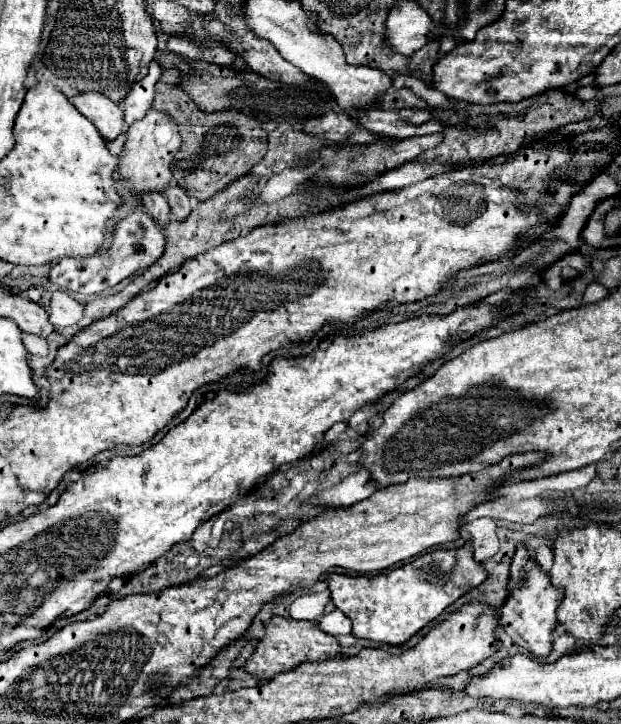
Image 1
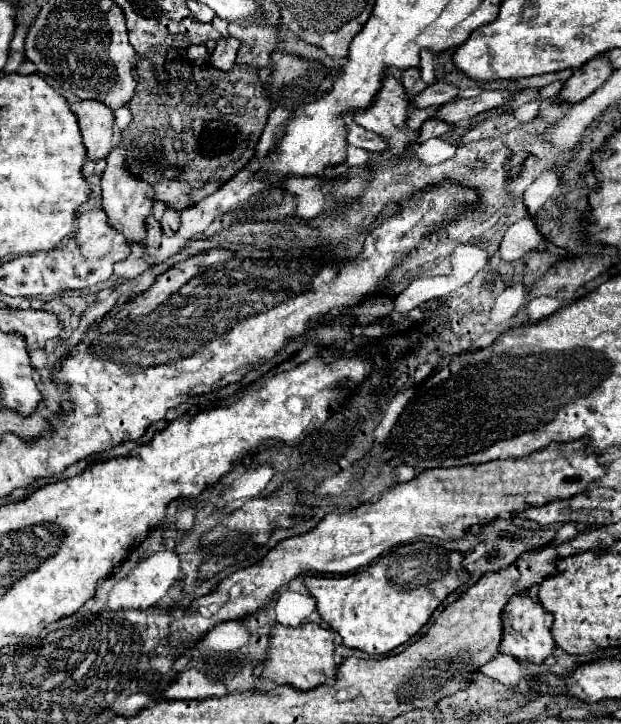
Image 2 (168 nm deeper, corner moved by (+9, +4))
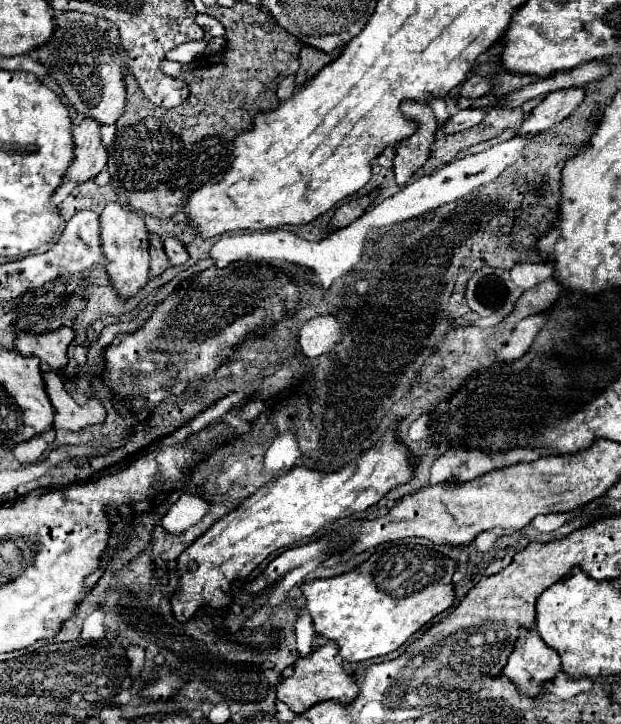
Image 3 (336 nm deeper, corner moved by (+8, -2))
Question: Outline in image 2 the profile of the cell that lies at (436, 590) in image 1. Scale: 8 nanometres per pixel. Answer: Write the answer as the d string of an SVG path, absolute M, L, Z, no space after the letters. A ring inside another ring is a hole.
M410 542L394 548L364 570L346 576L306 576L304 584L316 598L316 610L338 630L344 646L368 654L386 654L408 642L432 616L438 604L470 574L462 568L462 554L448 552L426 542ZM428 568L430 572L420 572Z

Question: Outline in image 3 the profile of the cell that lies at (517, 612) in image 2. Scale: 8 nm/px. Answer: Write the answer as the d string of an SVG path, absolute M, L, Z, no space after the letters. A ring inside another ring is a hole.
M525 630L503 668L503 676L507 676L523 696L537 698L559 670L561 660L557 652L547 648L535 630Z

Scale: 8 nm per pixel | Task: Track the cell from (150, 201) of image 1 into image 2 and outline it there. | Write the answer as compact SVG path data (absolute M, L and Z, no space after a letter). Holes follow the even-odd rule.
M150 216L146 220L146 244L152 246L152 248L158 248L160 246L160 238L162 238L160 222L154 216Z

